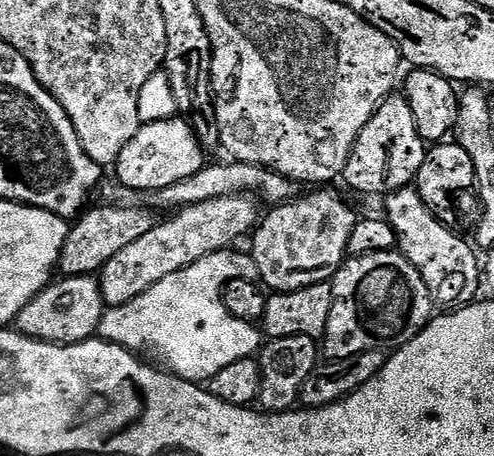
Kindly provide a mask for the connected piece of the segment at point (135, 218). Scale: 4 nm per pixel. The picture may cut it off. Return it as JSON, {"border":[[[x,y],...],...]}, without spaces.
{"border":[[[126,205],[126,207],[97,207],[94,211],[86,210],[72,224],[69,240],[65,243],[65,252],[61,255],[60,270],[66,276],[96,276],[117,253],[127,249],[127,245],[132,245],[134,241],[139,241],[139,237],[147,237],[147,233],[151,233],[151,229],[155,226],[153,215],[154,212],[146,206]]]}

